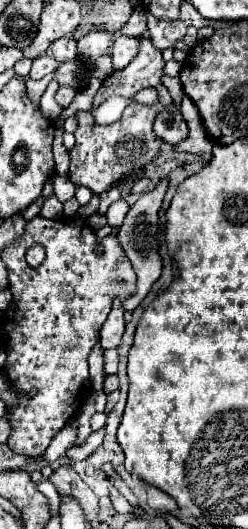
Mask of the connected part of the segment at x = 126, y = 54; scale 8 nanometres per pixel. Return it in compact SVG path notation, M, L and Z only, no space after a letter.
M117 37L113 47L111 47L111 59L113 59L113 69L123 69L129 65L129 61L137 55L139 43L137 37Z

